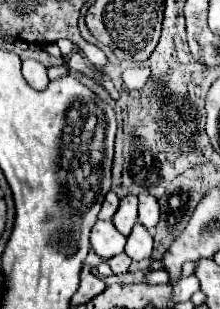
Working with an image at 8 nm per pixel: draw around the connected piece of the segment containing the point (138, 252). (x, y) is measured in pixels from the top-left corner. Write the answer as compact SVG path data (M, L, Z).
M136 223L132 227L132 233L130 237L126 239L126 255L134 261L142 261L142 259L150 259L152 255L152 247L154 247L154 241L152 241L152 235L146 231L146 227L142 227L140 223Z

